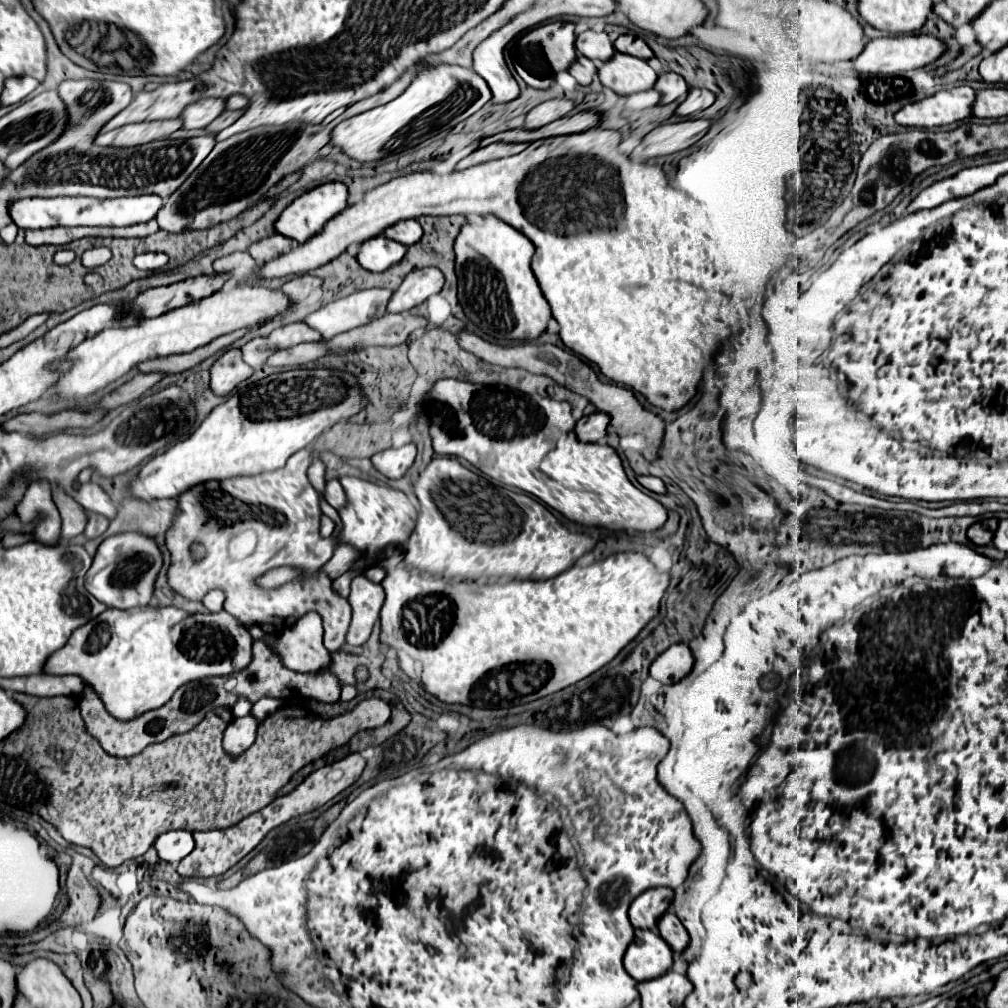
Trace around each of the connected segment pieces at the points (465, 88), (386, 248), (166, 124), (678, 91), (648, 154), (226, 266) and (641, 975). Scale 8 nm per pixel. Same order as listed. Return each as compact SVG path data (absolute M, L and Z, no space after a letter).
M459 66L423 68L399 98L337 124L331 130L329 144L361 164L383 160L391 154L415 148L431 134L451 130L459 122L467 120L477 110L481 110L489 100L491 90L487 88L487 82L481 76L475 76L471 68Z
M383 234L369 238L361 244L359 252L357 252L357 262L361 268L369 270L369 272L383 272L387 270L391 264L397 264L405 254L405 246L395 242L395 240L387 240Z
M181 118L159 120L159 122L127 124L127 126L121 126L121 128L111 130L111 132L99 134L95 138L95 144L99 144L99 146L117 146L117 148L139 146L139 144L147 144L151 140L167 138L171 132L179 130L181 126L183 126L183 120Z
M663 72L663 74L659 74L659 78L655 82L655 90L661 94L659 104L669 104L669 102L677 100L679 96L683 96L689 88L687 88L685 80L679 74Z
M685 120L675 124L661 124L651 130L633 152L633 160L649 160L657 156L675 154L689 148L707 134L711 120Z
M235 252L223 258L217 258L213 262L213 268L217 274L223 272L249 272L255 268L255 260L251 256L247 256L247 252Z
M635 930L635 940L625 952L625 970L637 982L665 974L673 964L673 952L665 940L651 930Z

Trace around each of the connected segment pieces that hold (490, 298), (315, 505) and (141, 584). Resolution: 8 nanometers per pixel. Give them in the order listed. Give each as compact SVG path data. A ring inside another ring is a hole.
M495 216L471 220L455 240L459 304L465 316L491 340L537 340L547 330L551 310L531 272L533 252L527 236Z
M307 448L295 452L287 464L275 472L263 472L251 478L203 482L183 492L179 496L175 522L165 534L165 545L171 552L167 584L173 592L199 604L207 592L219 588L225 594L223 610L247 628L251 624L271 624L277 630L285 630L301 616L317 612L325 628L325 648L337 652L345 642L351 646L367 642L371 628L379 618L385 592L379 584L373 584L365 576L357 576L351 584L349 604L347 598L341 598L333 590L331 578L323 570L315 576L303 574L315 572L315 564L329 562L337 544L333 538L323 538L319 534L319 492L307 478L309 464L311 450ZM194 543L205 544L207 548L207 556L199 562L189 556ZM279 566L299 568L301 578L293 580L293 584L283 584L277 590L263 590L257 584L257 578Z
M137 532L115 534L103 540L97 548L93 564L85 574L85 588L107 608L125 610L135 606L147 606L151 602L153 582L157 572L161 570L161 564L161 550L153 538Z

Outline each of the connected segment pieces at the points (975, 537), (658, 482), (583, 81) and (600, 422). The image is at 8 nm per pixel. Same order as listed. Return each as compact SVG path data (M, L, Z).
M987 520L977 522L977 524L973 524L973 526L967 530L967 538L969 538L973 544L977 544L977 546L989 544L989 542L991 542L991 536L993 536L993 532L991 532Z
M639 476L637 480L639 480L641 486L645 486L645 488L651 490L651 492L657 492L657 494L665 494L665 492L667 492L663 480L657 478L657 476Z
M579 56L579 58L573 62L573 66L569 68L569 74L571 74L581 86L587 86L587 84L591 84L591 80L595 78L597 68L595 68L595 64L593 64L591 60L587 60L585 56Z
M595 412L575 422L575 434L581 442L599 442L605 438L609 416L605 412Z

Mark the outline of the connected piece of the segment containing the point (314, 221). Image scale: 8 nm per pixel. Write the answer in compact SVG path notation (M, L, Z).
M341 182L319 184L295 198L275 220L275 232L285 238L305 242L315 236L323 224L347 206L347 188Z

